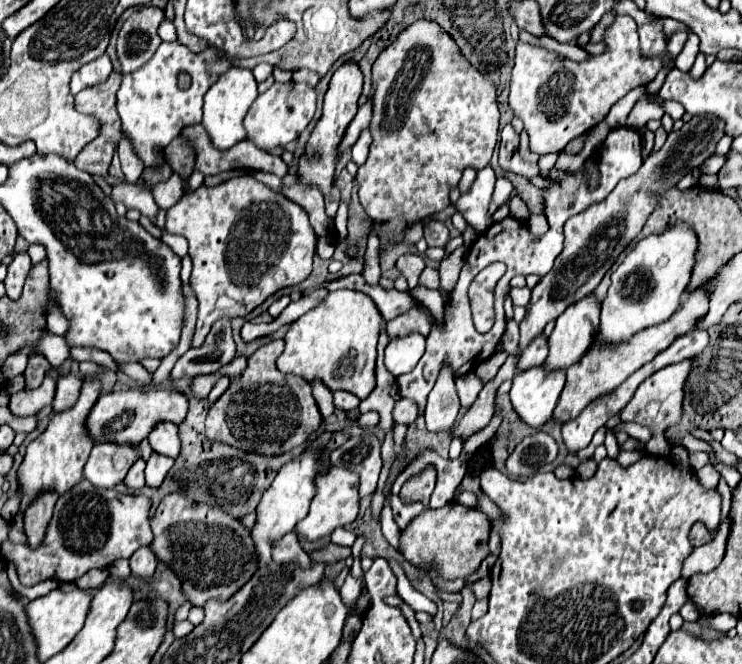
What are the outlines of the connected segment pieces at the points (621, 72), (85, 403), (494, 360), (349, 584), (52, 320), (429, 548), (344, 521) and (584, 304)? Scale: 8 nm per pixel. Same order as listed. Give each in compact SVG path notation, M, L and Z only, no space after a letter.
M616 17L608 25L602 43L606 45L604 53L592 55L580 63L560 59L544 47L526 43L516 45L516 63L510 81L510 107L514 115L522 119L524 129L530 135L530 149L534 153L546 155L552 151L562 151L574 137L600 123L612 105L628 91L650 83L662 69L660 57L642 55L636 21L632 17Z
M84 379L82 381L82 389L80 389L80 397L74 403L74 407L62 411L62 413L54 413L50 417L48 427L44 429L44 433L40 433L26 449L26 457L18 469L18 481L22 487L22 503L20 507L26 509L26 505L42 491L46 489L54 489L56 493L62 495L62 491L68 491L70 487L74 487L80 479L82 479L82 469L84 463L92 451L94 441L88 435L86 429L86 419L88 413L92 411L94 403L100 397L100 379Z
M502 351L502 353L498 353L498 355L490 357L488 361L484 361L484 363L476 369L476 375L478 375L478 377L482 377L484 381L494 379L494 377L496 377L496 373L498 373L498 367L502 367L506 359L508 359L508 353L506 353L506 351Z
M348 573L344 585L340 587L340 595L342 595L344 603L350 605L350 607L354 607L354 603L356 603L356 599L358 599L360 591L362 591L362 583L360 583L360 579L356 579L356 577L352 577L352 575Z
M47 316L47 329L49 332L64 336L68 328L69 323L64 316Z
M448 503L442 509L426 511L416 517L402 533L400 533L400 551L404 559L412 565L430 563L432 569L438 569L444 579L466 579L472 575L488 551L488 533L490 533L490 519L478 511L464 507L460 503Z
M332 467L326 475L320 475L316 479L316 495L312 499L312 507L308 515L296 525L296 531L306 535L310 541L316 541L320 537L330 535L336 527L344 527L352 523L358 517L358 507L360 507L358 485L360 485L358 475L344 467Z
M588 295L584 299L578 299L576 303L572 303L558 319L556 319L556 327L550 335L550 353L546 357L546 367L548 371L554 371L554 369L568 369L570 365L578 363L580 357L588 351L588 347L592 345L596 333L598 333L598 327L600 327L600 303L594 295Z

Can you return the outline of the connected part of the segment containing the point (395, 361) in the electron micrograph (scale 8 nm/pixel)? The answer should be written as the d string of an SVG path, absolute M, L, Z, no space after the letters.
M414 331L408 333L404 339L394 339L388 343L384 365L394 377L400 377L404 373L410 373L422 355L424 355L424 337L418 331Z

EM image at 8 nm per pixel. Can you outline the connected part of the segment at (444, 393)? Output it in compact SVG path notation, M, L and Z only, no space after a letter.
M442 367L434 389L428 395L428 405L424 411L428 431L450 431L456 423L460 401L456 395L454 375L448 367Z

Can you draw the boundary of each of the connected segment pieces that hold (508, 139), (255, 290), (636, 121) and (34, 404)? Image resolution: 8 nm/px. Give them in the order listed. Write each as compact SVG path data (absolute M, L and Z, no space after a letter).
M508 123L500 133L500 161L498 161L500 167L504 171L518 171L524 177L542 175L538 165L530 165L518 155L518 143L520 143L520 135Z
M252 175L232 177L216 187L198 187L196 191L184 195L166 215L166 231L178 233L188 239L188 255L192 259L190 285L200 303L196 331L190 347L202 347L212 323L220 317L246 317L254 307L262 305L272 293L282 287L302 283L312 271L312 255L316 251L316 233L312 235L312 225L308 223L308 213L282 197L280 193L268 189Z
M640 99L634 109L630 111L626 125L632 125L634 129L642 129L650 119L662 119L664 109L658 103L652 103L648 99Z
M46 375L44 383L38 389L34 389L34 391L18 391L18 393L10 395L8 407L10 407L10 411L12 411L14 417L34 415L44 405L52 403L54 389L56 389L56 379L52 375Z

